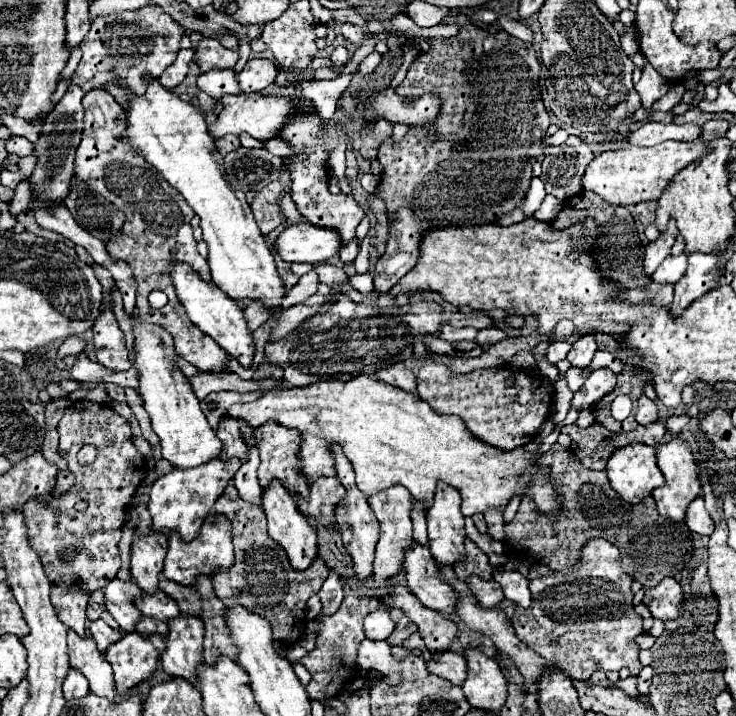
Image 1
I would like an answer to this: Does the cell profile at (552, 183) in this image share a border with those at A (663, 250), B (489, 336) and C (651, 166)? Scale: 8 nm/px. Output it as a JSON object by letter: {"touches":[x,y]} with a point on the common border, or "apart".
{"A":"apart","B":"apart","C":{"touches":[584,172]}}

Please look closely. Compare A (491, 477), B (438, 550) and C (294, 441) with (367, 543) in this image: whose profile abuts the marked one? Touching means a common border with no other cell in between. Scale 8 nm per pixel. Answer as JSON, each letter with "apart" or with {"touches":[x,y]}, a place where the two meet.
{"A":{"touches":[349,463]},"B":"apart","C":"apart"}

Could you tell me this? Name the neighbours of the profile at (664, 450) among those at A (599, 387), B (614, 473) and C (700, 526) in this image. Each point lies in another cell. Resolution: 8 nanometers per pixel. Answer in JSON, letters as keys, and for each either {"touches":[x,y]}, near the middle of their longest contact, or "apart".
{"A":"apart","B":{"touches":[660,472]},"C":{"touches":[688,506]}}

